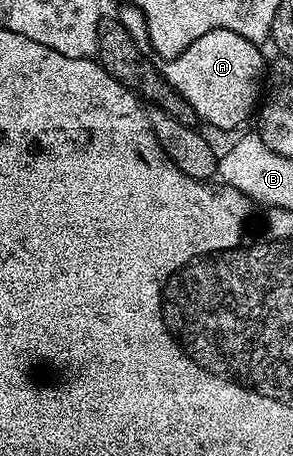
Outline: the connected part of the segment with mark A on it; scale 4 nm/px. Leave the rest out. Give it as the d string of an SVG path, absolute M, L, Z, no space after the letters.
M224 28L214 29L195 39L171 61L164 62L161 72L206 124L229 131L243 124L256 110L263 91L265 61L260 46Z

